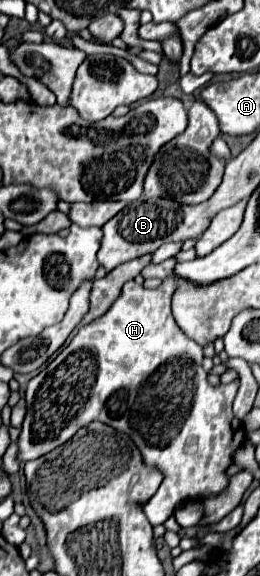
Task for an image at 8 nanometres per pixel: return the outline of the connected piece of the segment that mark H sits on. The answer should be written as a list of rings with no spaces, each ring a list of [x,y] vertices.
[[[171,280],[153,290],[127,282],[121,296],[103,316],[79,328],[69,346],[27,384],[27,416],[21,426],[17,452],[19,462],[35,460],[65,444],[79,428],[95,420],[113,426],[135,442],[147,466],[155,466],[163,474],[157,492],[141,506],[153,526],[163,524],[179,502],[221,492],[229,480],[225,468],[231,464],[233,452],[243,444],[243,426],[231,412],[239,378],[219,386],[207,382],[207,372],[201,366],[201,346],[187,338],[171,316],[173,290],[175,284]]]

